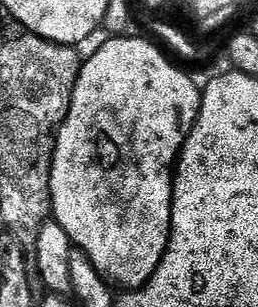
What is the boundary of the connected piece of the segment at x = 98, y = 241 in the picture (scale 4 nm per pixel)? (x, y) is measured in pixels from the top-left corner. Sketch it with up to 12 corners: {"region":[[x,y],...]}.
{"region":[[152,40],[84,58],[52,220],[121,291],[167,251],[202,90]]}

